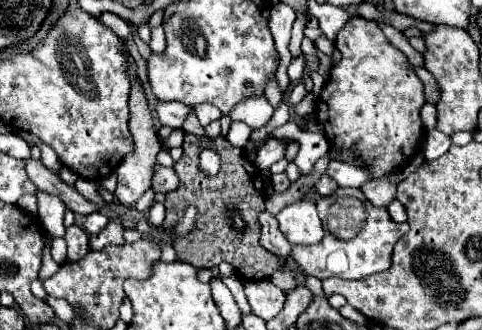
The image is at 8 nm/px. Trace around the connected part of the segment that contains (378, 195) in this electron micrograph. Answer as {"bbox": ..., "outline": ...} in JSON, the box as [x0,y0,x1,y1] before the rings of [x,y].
{"bbox":[360,154,424,208],"outline":[[[416,154],[400,172],[392,174],[392,178],[376,178],[376,180],[368,180],[364,186],[360,186],[360,190],[364,192],[366,200],[376,206],[376,208],[388,208],[388,204],[394,200],[396,196],[396,186],[400,180],[404,180],[408,174],[412,174],[420,164],[424,162],[422,154]]]}

